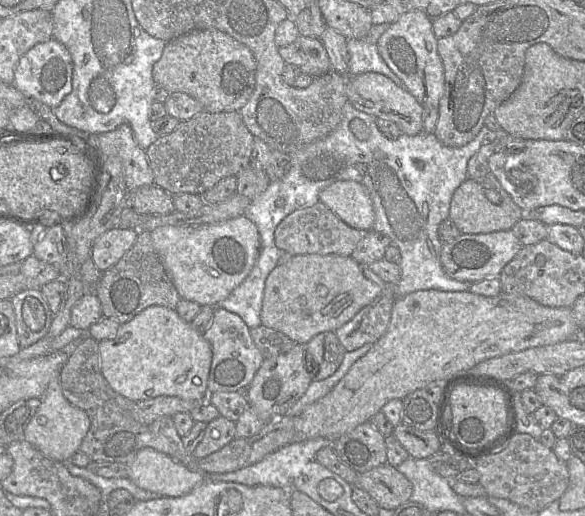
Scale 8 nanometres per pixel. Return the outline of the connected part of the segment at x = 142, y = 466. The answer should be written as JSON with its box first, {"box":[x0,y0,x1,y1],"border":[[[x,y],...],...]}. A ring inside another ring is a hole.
{"box":[128,447,204,497],"border":[[[146,447],[128,464],[129,478],[137,487],[161,497],[181,497],[202,483],[204,472],[191,470],[168,455]]]}

